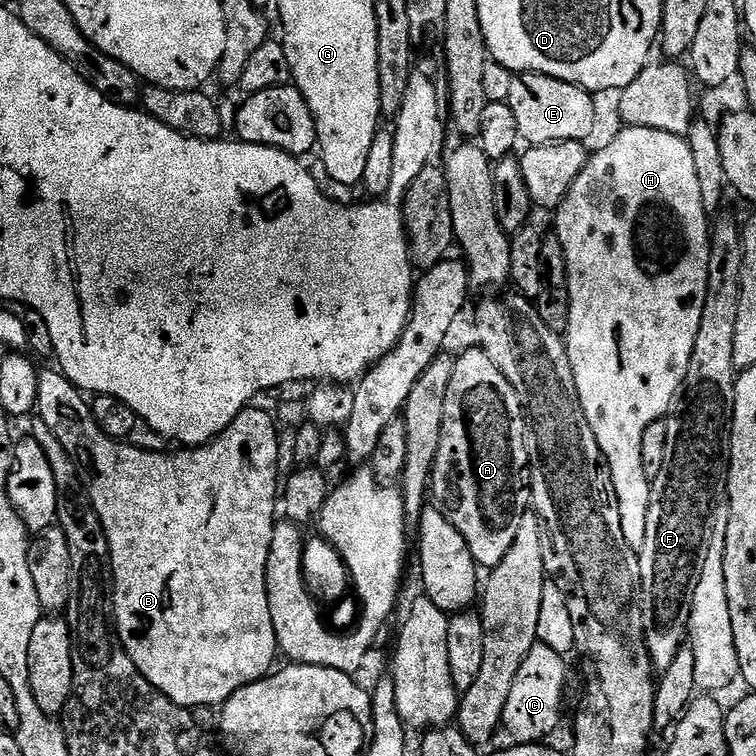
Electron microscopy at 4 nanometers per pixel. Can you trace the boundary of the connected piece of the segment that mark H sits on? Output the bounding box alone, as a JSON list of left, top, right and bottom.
[554,126,710,550]

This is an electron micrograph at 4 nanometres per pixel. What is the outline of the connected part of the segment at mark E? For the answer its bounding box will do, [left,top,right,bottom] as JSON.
[507,72,596,145]

